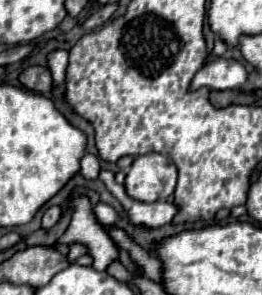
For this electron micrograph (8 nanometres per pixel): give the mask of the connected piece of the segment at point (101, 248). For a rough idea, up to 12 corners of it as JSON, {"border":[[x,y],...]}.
{"border":[[79,196],[71,226],[58,242],[85,244],[93,268],[105,270],[117,246],[97,224],[89,198]]}

